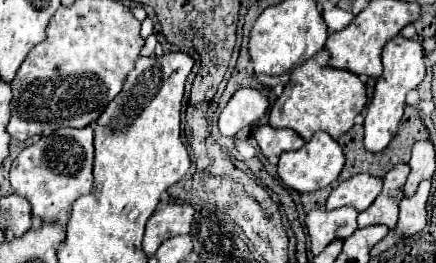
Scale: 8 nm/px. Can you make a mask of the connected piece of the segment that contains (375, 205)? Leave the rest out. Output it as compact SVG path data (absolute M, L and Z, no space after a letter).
M396 164L382 180L384 188L378 194L378 198L358 216L358 228L384 224L388 228L396 226L398 220L398 202L404 198L404 182L408 178L410 166L408 164Z

